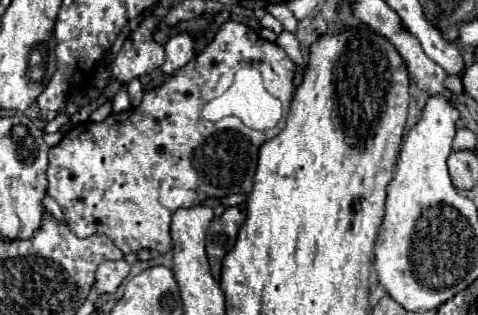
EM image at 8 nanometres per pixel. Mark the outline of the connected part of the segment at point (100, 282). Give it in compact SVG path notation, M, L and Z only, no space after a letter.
M126 260L118 262L102 262L96 270L96 288L104 292L116 292L122 280L130 274L130 266Z

